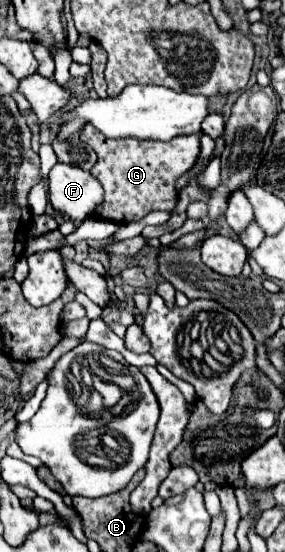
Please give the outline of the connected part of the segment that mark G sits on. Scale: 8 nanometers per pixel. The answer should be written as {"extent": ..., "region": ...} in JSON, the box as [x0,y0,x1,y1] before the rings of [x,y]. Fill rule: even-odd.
{"extent":[81,124,201,224],"region":[[[89,124],[81,130],[81,140],[97,152],[97,162],[91,168],[91,174],[101,182],[105,190],[105,200],[99,206],[99,212],[95,212],[95,216],[119,224],[139,222],[153,210],[173,212],[179,202],[175,182],[193,168],[201,148],[199,134],[175,136],[175,140],[169,142],[111,140]]]}

